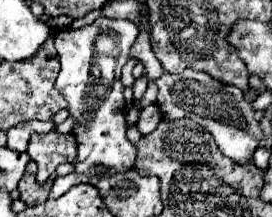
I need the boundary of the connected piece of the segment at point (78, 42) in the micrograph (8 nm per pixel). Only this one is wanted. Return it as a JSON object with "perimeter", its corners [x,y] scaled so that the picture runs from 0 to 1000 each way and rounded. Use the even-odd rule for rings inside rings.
{"perimeter":[[[360,83],[346,111],[294,138],[228,138],[206,157],[206,230],[221,267],[221,341],[206,406],[250,461],[257,535],[279,553],[265,618],[287,645],[287,737],[272,747],[287,802],[316,802],[346,765],[382,765],[404,802],[471,793],[500,737],[500,673],[463,636],[456,442],[441,378],[441,313],[478,267],[478,221],[507,166],[507,129],[449,83]]]}

